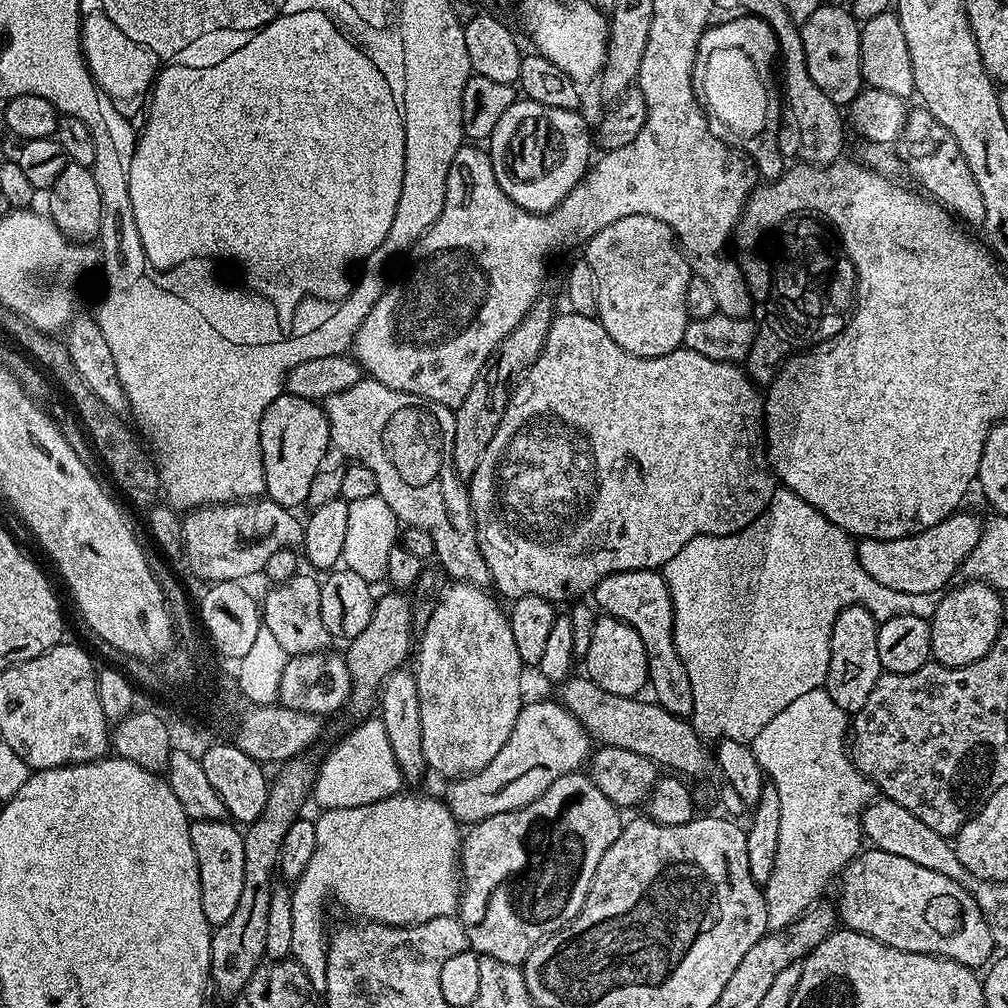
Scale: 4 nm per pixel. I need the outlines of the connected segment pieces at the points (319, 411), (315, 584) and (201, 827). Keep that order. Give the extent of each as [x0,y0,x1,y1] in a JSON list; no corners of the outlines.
[[260,394,332,510],[262,574,330,656],[188,819,246,925]]

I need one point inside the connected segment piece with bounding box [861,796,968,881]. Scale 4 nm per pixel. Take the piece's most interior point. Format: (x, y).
(890, 827)

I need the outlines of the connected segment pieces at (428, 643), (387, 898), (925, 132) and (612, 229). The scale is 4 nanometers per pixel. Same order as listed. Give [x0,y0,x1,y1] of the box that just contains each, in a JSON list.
[[414,582,522,778],[290,794,462,993],[896,108,985,228],[582,216,692,356]]

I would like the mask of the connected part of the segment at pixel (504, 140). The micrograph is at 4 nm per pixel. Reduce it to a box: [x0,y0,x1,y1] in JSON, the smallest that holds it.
[486,98,594,212]

